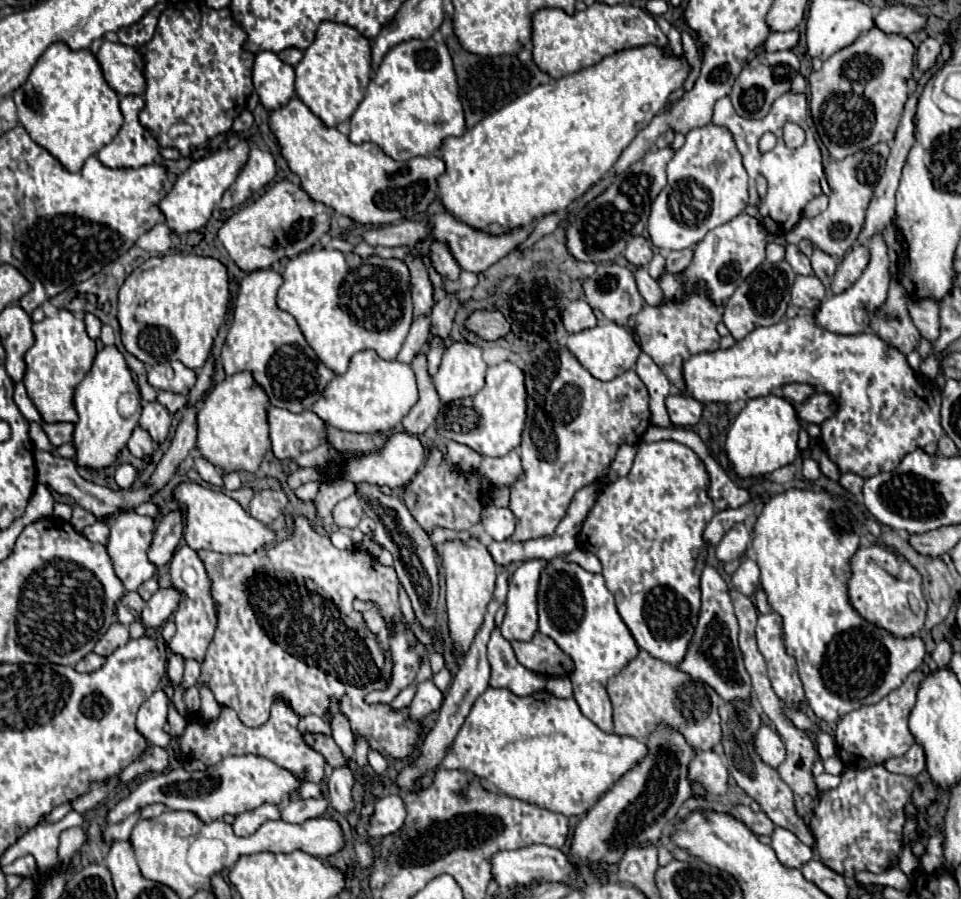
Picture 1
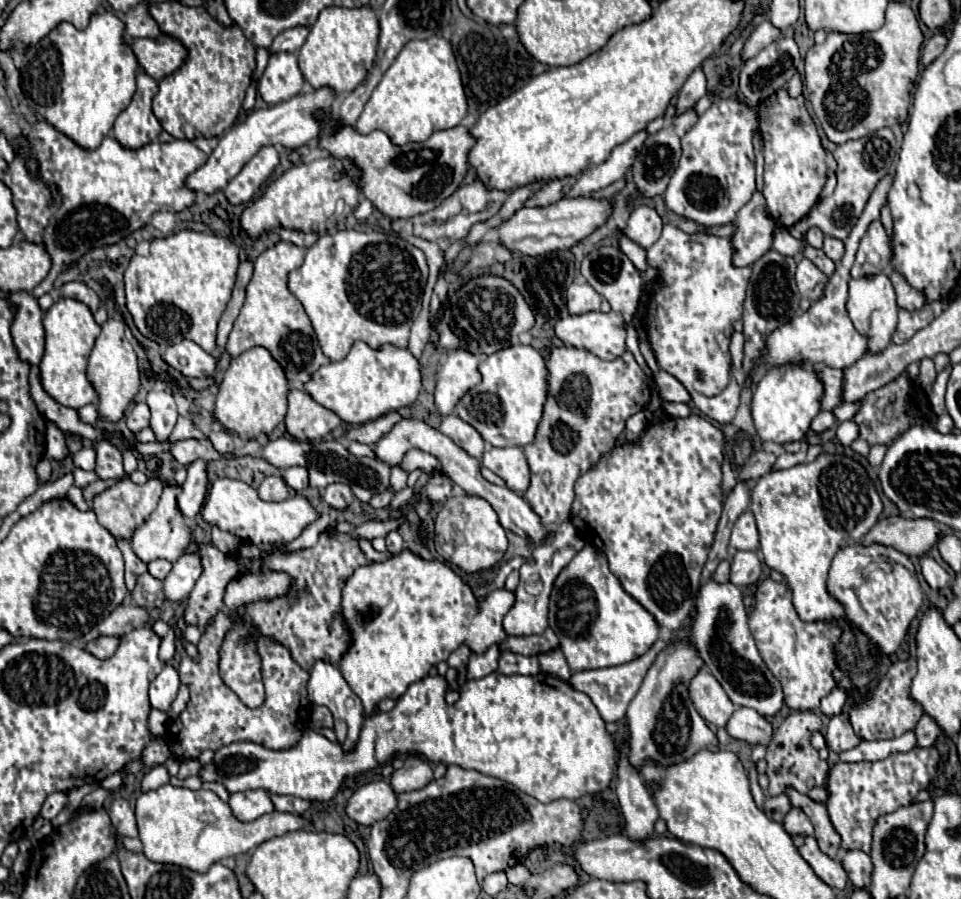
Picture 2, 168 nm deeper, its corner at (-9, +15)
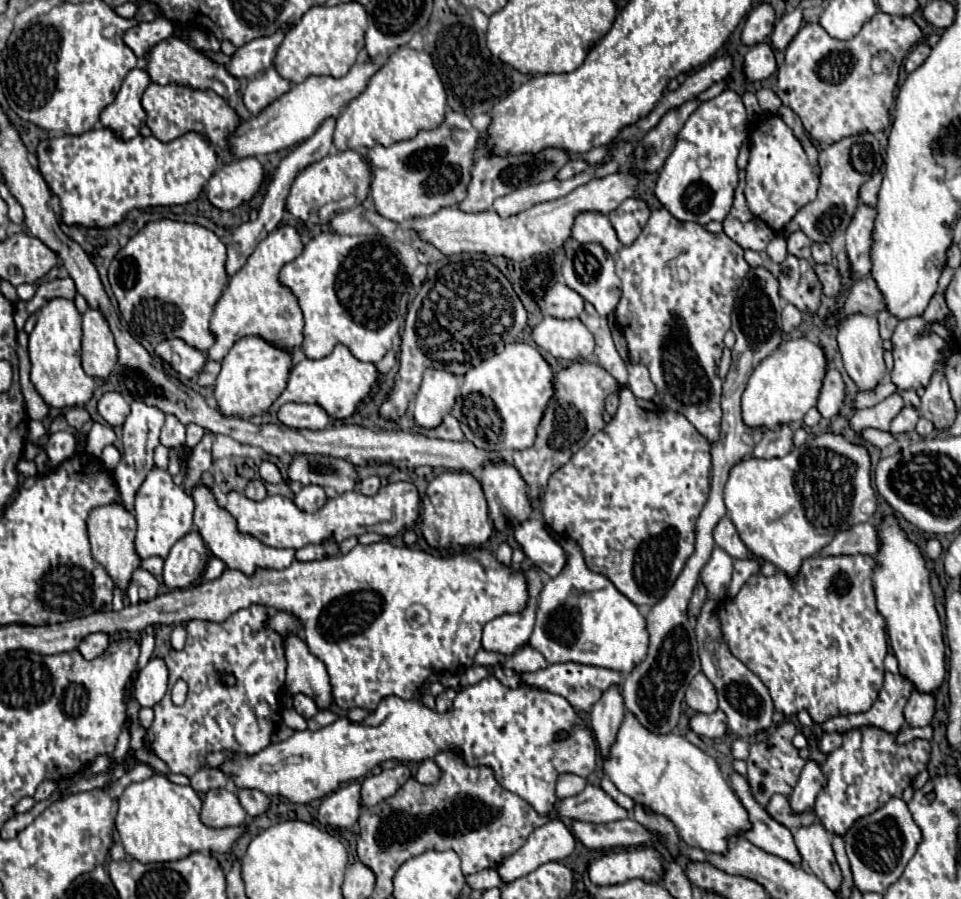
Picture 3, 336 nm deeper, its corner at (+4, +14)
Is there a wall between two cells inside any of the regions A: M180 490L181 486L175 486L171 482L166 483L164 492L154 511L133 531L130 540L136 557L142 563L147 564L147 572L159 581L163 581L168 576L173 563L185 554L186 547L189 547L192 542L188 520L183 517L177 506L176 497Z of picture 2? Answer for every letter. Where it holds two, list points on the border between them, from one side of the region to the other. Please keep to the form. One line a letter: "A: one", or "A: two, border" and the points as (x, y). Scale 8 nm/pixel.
A: two, border (146, 563), (155, 558), (165, 558), (172, 564)

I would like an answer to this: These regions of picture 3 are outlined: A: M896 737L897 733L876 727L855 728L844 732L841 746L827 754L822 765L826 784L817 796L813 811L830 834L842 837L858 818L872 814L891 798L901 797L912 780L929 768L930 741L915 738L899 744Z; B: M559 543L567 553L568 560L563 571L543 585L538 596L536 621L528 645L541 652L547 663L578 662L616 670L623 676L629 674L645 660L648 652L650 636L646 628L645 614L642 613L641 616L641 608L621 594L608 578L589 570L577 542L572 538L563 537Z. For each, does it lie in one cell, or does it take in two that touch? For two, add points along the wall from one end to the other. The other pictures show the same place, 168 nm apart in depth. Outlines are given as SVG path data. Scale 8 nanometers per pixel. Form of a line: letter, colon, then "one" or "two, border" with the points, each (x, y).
A: one
B: one

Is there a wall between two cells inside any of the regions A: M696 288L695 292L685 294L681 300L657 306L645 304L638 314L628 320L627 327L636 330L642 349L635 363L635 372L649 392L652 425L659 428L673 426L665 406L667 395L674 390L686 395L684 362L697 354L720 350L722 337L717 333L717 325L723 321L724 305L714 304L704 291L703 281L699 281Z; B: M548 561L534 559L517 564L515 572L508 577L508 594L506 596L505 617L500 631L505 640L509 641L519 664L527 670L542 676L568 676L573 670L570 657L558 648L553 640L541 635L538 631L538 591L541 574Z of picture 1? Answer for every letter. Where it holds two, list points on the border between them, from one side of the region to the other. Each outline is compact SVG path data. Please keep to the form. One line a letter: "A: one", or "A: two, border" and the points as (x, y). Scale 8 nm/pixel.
A: two, border (642, 351), (662, 371), (673, 390)
B: two, border (538, 631), (526, 641), (513, 640), (509, 642)

